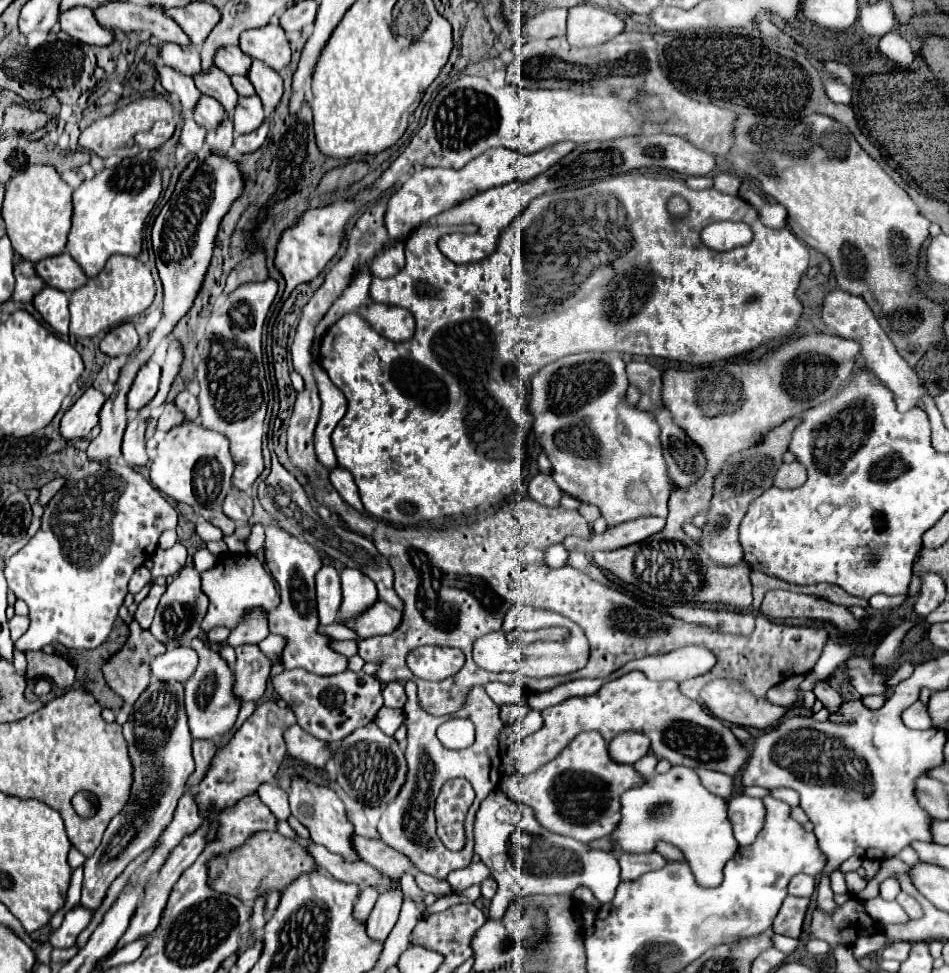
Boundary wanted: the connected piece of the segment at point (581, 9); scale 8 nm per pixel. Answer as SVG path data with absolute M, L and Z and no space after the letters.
M576 5L568 9L568 43L572 47L596 47L624 31L624 21L614 13L592 7Z

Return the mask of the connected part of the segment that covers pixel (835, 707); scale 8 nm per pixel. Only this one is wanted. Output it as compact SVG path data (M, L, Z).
M818 683L818 685L814 687L814 693L816 693L816 697L824 703L824 707L830 711L830 717L828 717L828 719L832 719L832 721L836 721L836 723L848 723L848 719L840 713L842 697L840 697L838 691L834 691L828 683Z

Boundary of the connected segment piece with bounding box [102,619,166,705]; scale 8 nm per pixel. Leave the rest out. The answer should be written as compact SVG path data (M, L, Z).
M135 619L129 625L129 631L126 645L116 655L112 655L104 663L104 667L102 667L106 683L124 699L126 705L132 705L140 697L140 693L148 687L148 683L150 683L150 661L156 655L160 655L160 653L166 651L166 645L160 643L160 641L156 641L150 631L143 630Z

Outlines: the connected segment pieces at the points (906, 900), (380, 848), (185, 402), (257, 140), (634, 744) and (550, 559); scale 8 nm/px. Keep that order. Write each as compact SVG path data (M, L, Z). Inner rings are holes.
M900 893L898 897L896 897L896 901L902 905L902 909L910 915L910 919L916 919L916 917L920 917L920 913L922 913L922 907L918 905L918 901L914 899L914 897L910 897L910 895L906 895L906 893Z
M356 835L354 837L354 847L358 851L358 855L370 863L372 867L380 869L382 873L386 873L388 877L400 879L404 873L412 871L414 865L408 857L404 857L402 853L398 853L396 849L384 845L384 841L376 841L376 839L366 839Z
M182 391L174 399L174 405L184 413L186 421L196 421L198 419L198 399L194 395L190 395L188 391Z
M264 121L256 131L246 133L246 135L238 135L238 137L234 139L234 149L236 149L238 153L252 153L252 151L256 151L256 149L266 141L268 131L270 131L270 123Z
M620 733L612 739L608 751L612 761L624 763L624 765L634 765L640 757L644 757L650 749L650 741L642 733Z
M562 543L552 545L552 547L546 551L546 563L548 563L550 567L562 567L562 565L566 565L566 561L568 561L568 551L564 549Z

